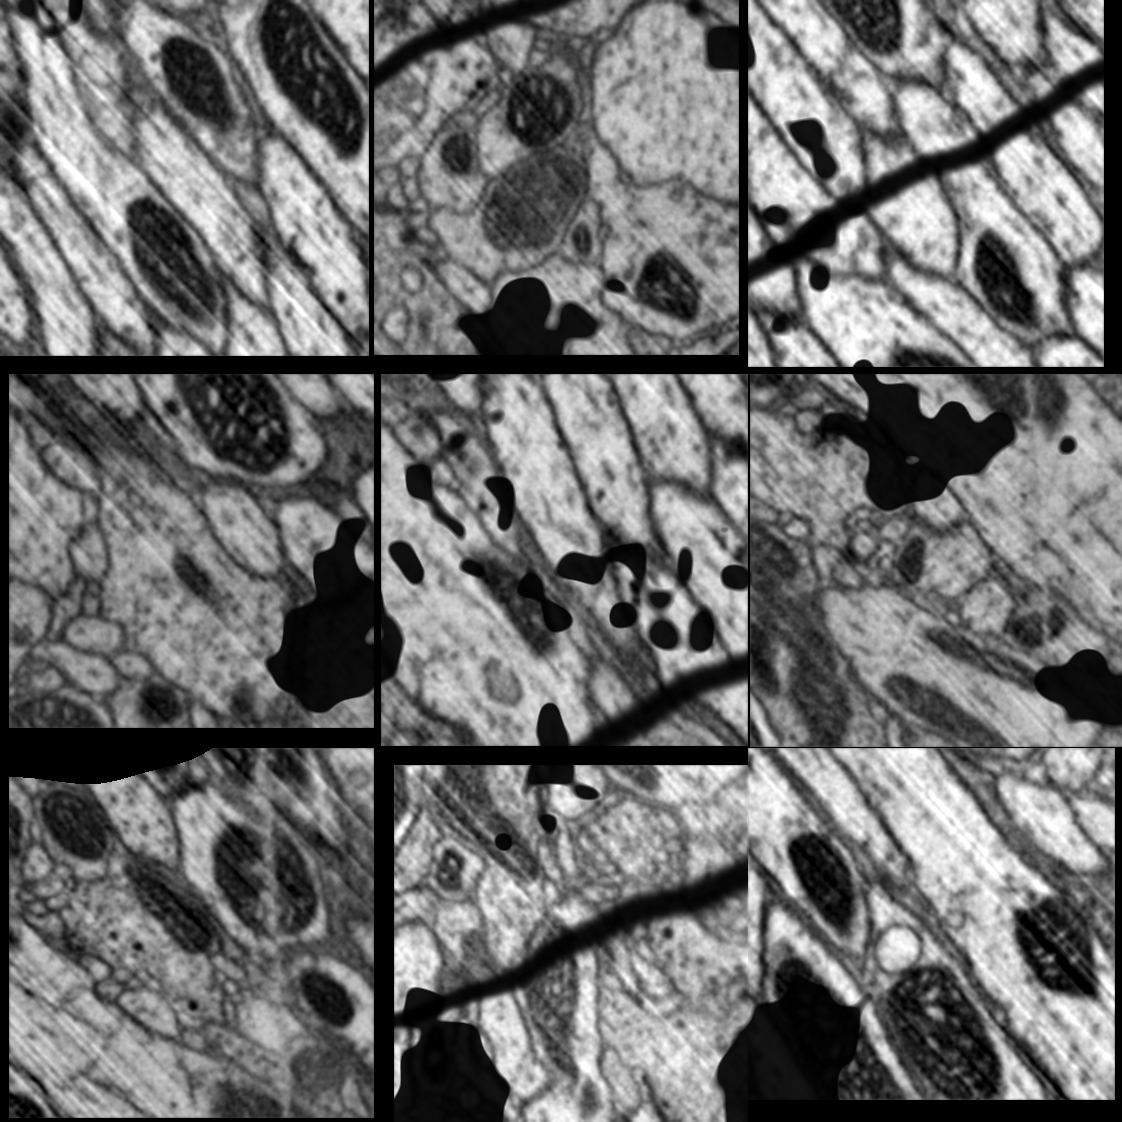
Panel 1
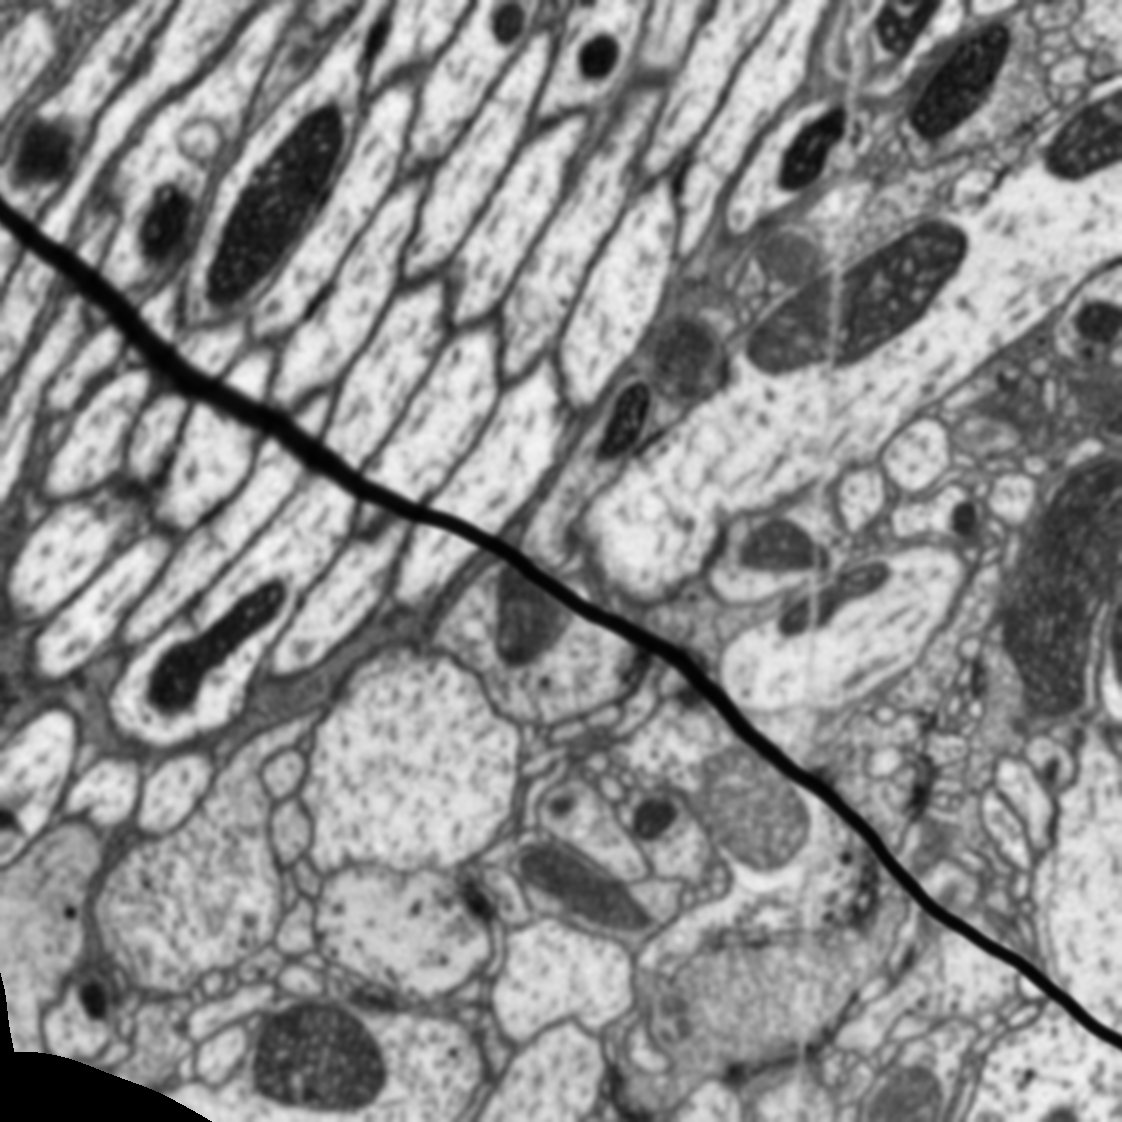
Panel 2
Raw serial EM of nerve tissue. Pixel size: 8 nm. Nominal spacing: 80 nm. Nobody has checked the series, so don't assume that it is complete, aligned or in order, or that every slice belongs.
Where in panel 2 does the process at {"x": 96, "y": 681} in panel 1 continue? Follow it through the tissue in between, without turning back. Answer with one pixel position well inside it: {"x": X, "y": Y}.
{"x": 247, "y": 999}

